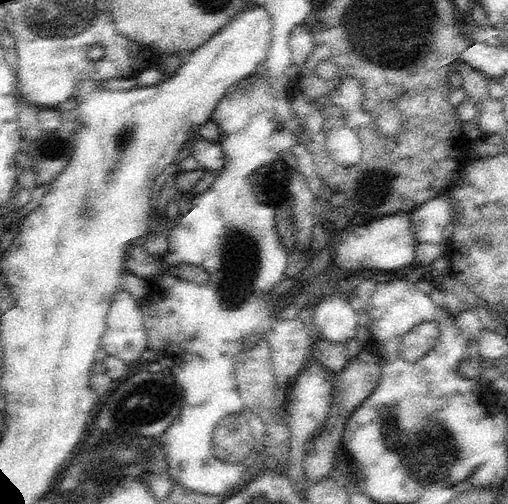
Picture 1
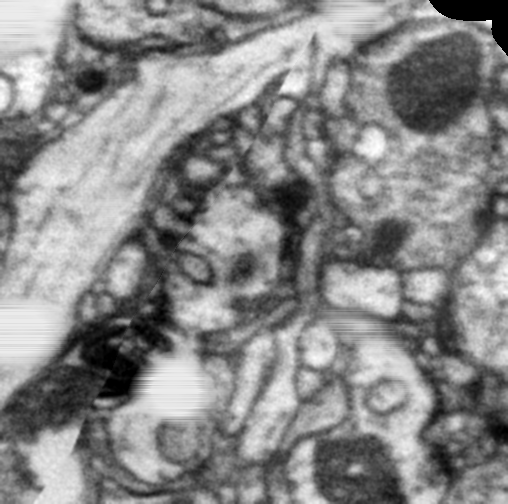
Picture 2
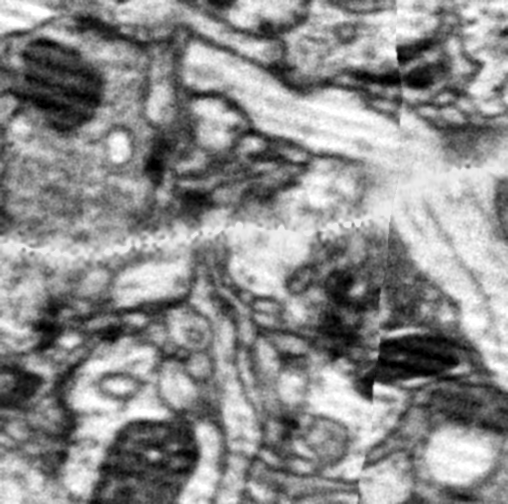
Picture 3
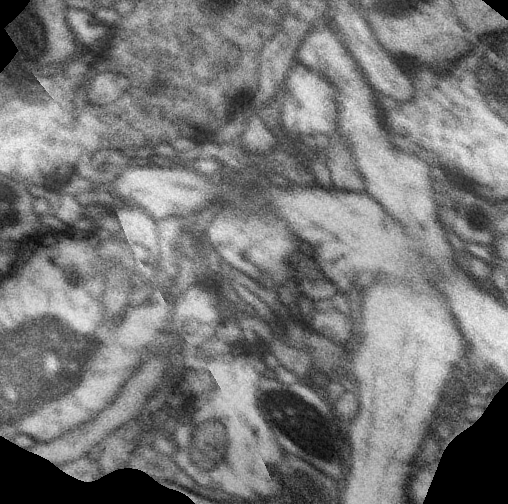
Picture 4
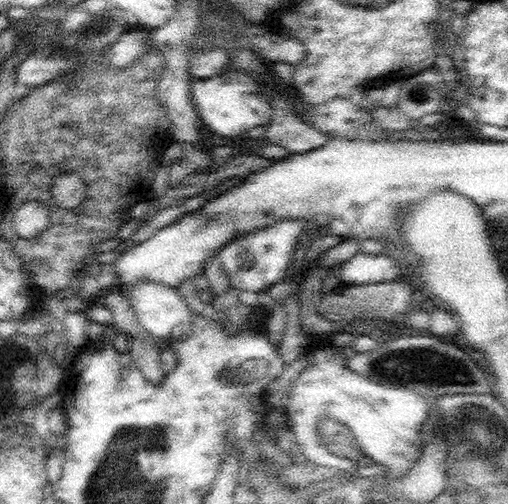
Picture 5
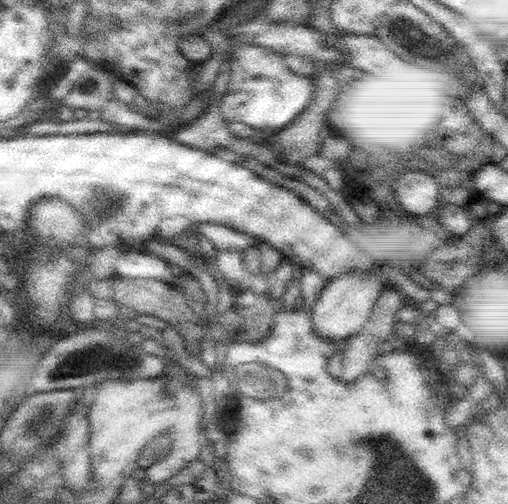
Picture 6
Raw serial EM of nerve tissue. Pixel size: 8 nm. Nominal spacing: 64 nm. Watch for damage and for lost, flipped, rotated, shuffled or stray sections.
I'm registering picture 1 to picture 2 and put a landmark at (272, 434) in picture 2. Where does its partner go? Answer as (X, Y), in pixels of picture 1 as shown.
(319, 412)

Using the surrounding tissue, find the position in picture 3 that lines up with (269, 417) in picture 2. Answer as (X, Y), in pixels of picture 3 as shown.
(238, 407)

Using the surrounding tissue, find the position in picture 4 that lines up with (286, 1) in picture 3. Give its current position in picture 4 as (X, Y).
(442, 60)

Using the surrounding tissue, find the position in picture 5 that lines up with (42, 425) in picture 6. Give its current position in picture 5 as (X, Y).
(482, 424)

